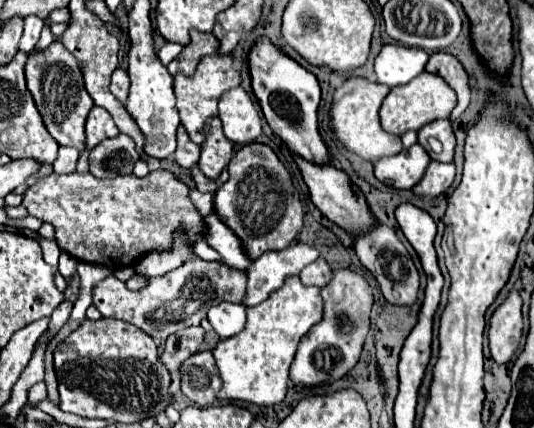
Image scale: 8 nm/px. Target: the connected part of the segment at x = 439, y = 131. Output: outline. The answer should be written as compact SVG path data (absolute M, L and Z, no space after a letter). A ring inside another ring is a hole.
M439 119L439 121L431 121L429 125L419 129L419 145L429 153L431 159L441 161L441 163L451 163L453 161L453 153L455 153L455 133L451 127L449 119ZM429 137L437 137L443 143L443 151L437 155L431 151L427 139Z

